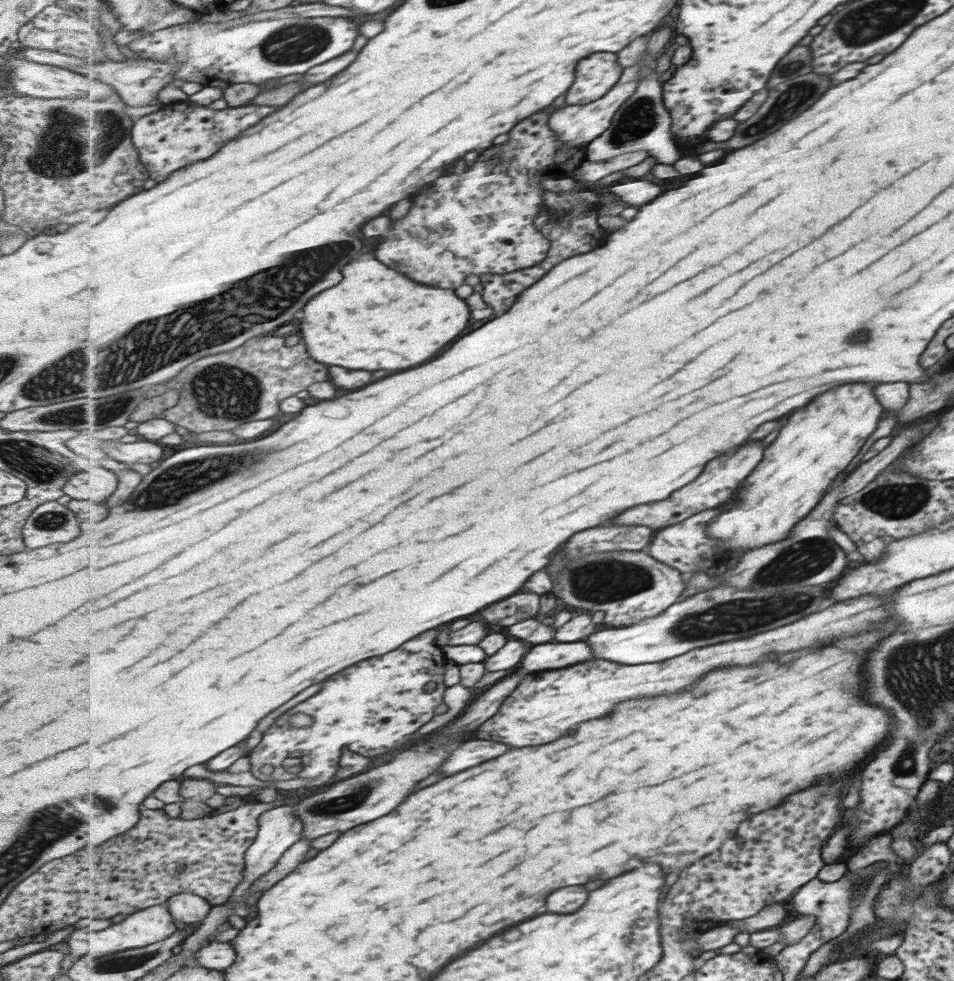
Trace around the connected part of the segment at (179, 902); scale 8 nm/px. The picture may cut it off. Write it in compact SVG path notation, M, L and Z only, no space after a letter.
M181 892L167 900L167 905L175 920L185 925L198 926L203 924L213 905L198 894Z

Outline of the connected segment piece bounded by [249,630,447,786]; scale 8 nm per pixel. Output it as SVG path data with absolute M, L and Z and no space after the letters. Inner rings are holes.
M437 630L425 632L425 636L417 636L417 640L409 640L409 644L403 644L397 652L389 652L385 656L365 660L361 664L347 668L345 672L331 676L319 694L285 712L265 732L263 748L259 744L253 752L249 753L251 770L255 777L262 781L269 778L281 781L306 778L312 780L308 786L323 786L331 782L339 772L339 762L341 754L345 752L345 746L361 756L379 756L403 744L407 736L415 734L421 726L431 722L435 716L435 708L443 704L443 694L445 694L443 676L445 676L447 658L441 652L441 648L435 644L437 634L439 634ZM431 684L437 684L437 688L433 686L429 690ZM295 714L313 716L315 720L313 726L307 728L291 726L289 718ZM293 756L303 760L303 770L297 773L289 772L285 768L285 760ZM265 766L273 766L273 774L265 776L263 774Z

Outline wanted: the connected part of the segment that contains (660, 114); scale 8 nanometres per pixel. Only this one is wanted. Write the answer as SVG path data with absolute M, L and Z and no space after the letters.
M649 75L640 82L640 88L617 111L616 118L613 119L612 126L603 135L590 142L588 147L588 159L593 162L603 162L611 160L619 154L625 152L637 152L637 150L649 150L651 156L655 156L663 164L673 164L681 158L681 152L673 140L671 132L671 114L663 104L664 83L657 76L649 78Z

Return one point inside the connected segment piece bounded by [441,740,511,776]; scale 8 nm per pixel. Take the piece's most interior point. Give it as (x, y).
(473, 753)

